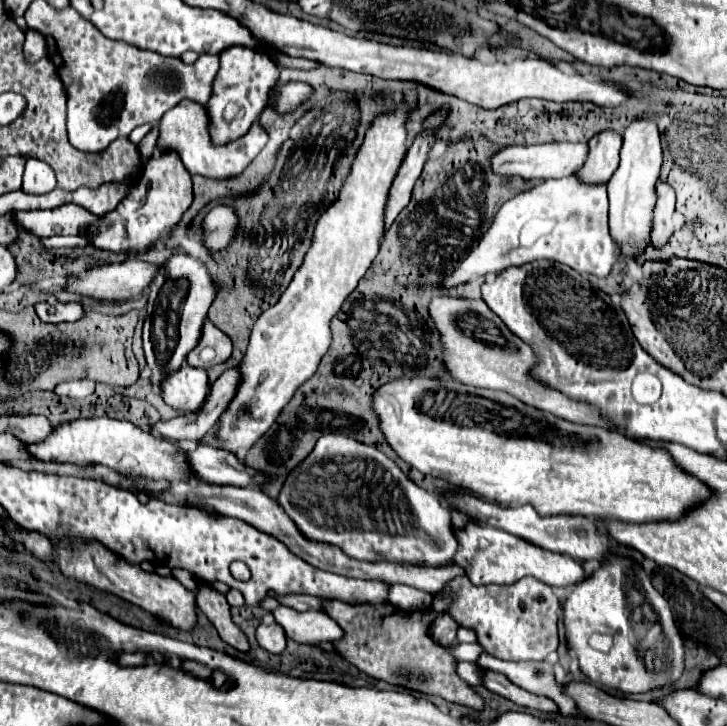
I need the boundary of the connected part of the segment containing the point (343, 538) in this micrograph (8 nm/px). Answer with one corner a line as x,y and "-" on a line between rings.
345,434
321,436
305,462
301,462
287,476
277,500
307,538
337,544
353,558
387,558
391,562
409,562
415,566
441,568
457,552
457,538
451,532
451,514
439,504
437,496
411,482
401,472
401,468
383,452
373,446
361,444

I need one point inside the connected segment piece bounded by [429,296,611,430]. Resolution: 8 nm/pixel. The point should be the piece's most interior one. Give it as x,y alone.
479,350

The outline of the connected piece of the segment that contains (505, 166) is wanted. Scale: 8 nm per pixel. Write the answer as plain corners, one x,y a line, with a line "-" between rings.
551,142
551,144
533,144
533,146
505,146
499,152
491,154
489,164
497,176
521,176
525,180
547,180
547,178
563,178
571,176
587,156
587,144
571,144
571,142

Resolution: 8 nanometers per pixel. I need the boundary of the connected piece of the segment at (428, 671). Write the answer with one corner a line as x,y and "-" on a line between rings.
325,600
325,612
345,630
345,636
335,642
337,652
365,674
421,694
435,694
475,710
483,708
483,700
455,674
455,660
449,656
447,648
431,640
427,628
421,624
421,612
401,612
391,604
371,606
337,600

